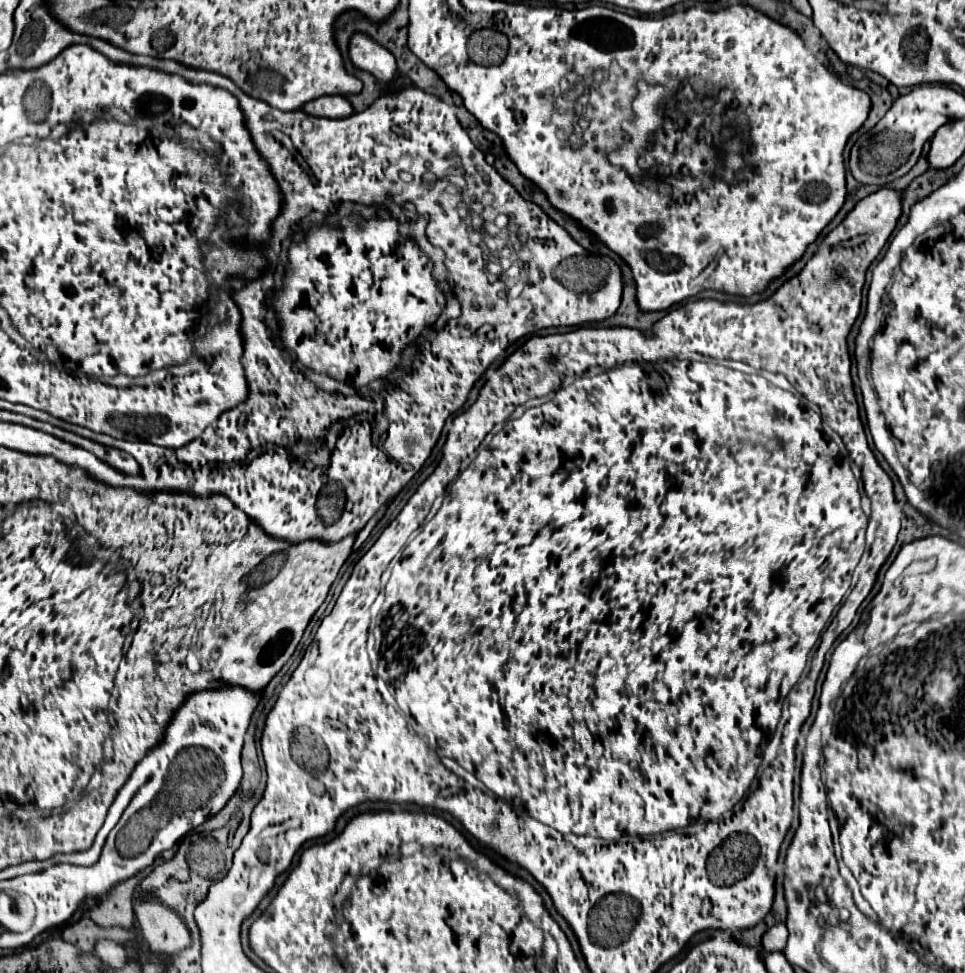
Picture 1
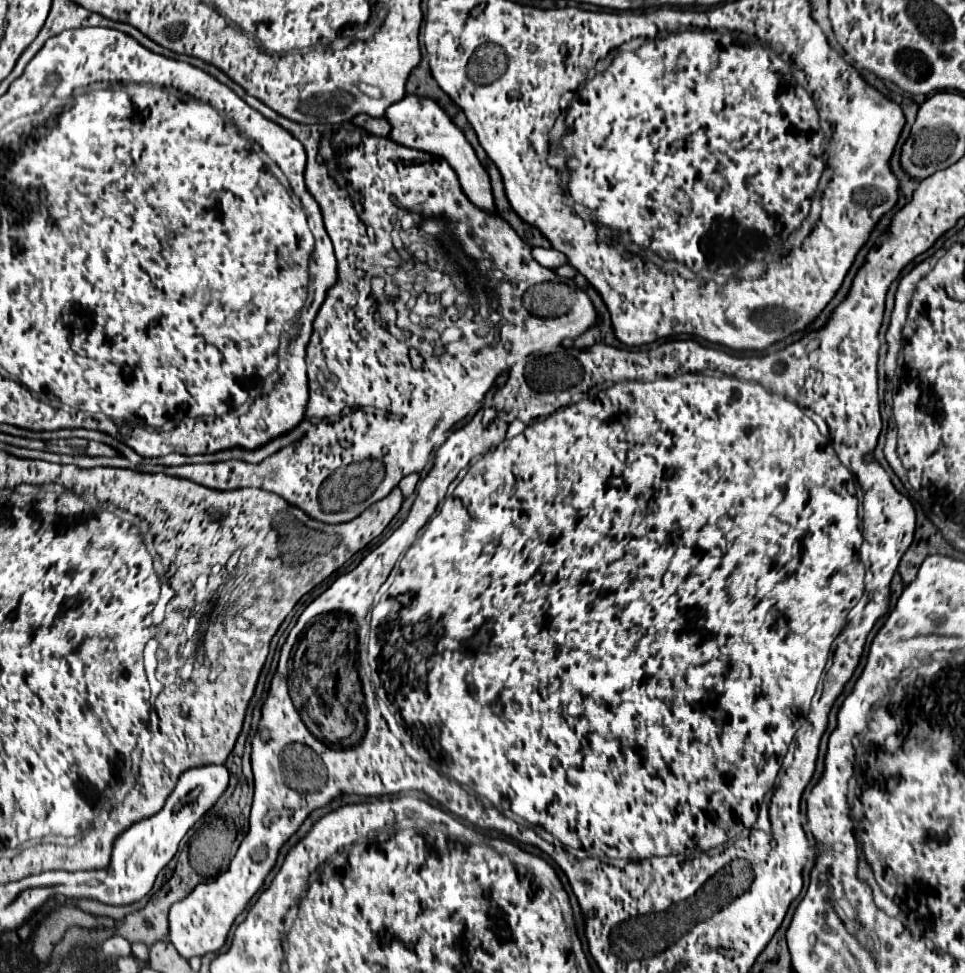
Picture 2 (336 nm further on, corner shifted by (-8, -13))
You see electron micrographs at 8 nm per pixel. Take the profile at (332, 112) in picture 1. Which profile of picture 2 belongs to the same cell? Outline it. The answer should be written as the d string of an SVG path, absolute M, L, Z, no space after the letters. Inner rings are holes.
M357 115L351 121L353 121L353 125L361 127L361 129L373 133L373 135L381 135L381 137L387 137L389 135L389 123L383 117L381 119L373 119L369 115Z

